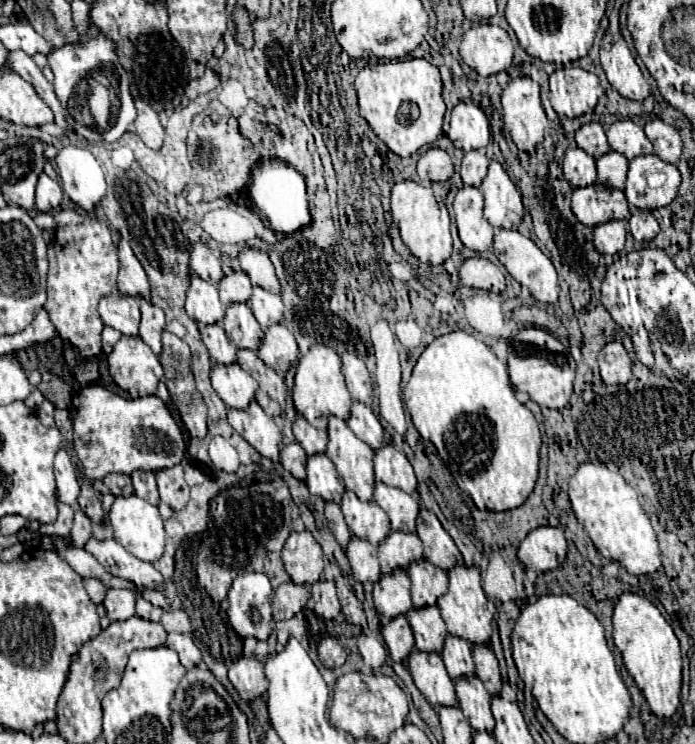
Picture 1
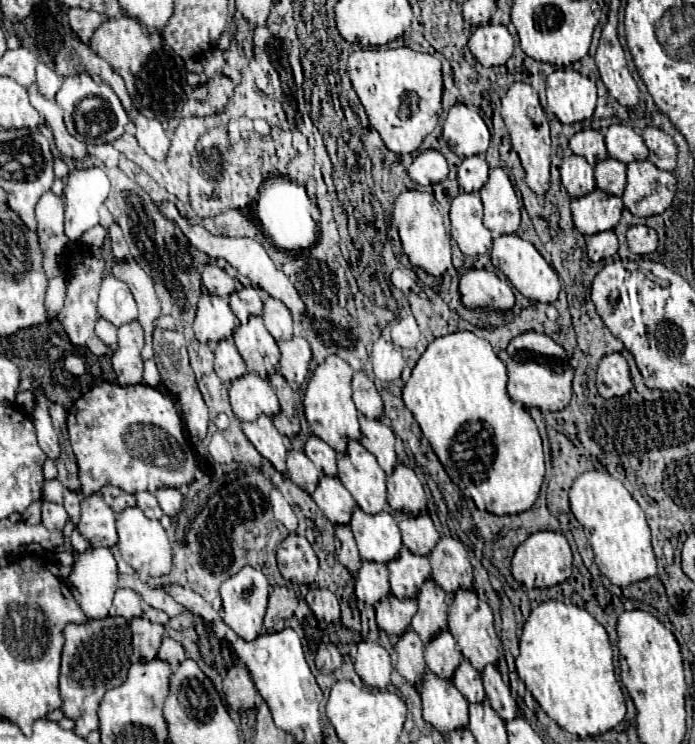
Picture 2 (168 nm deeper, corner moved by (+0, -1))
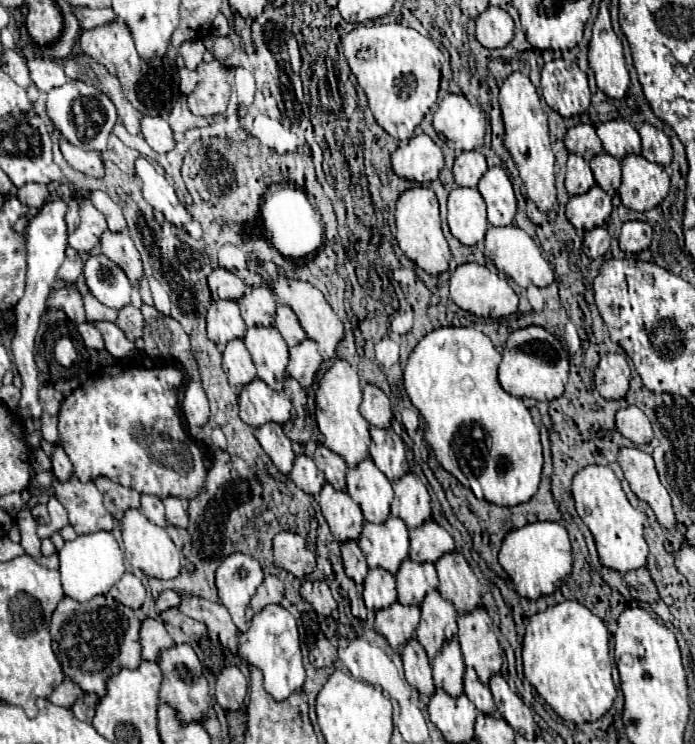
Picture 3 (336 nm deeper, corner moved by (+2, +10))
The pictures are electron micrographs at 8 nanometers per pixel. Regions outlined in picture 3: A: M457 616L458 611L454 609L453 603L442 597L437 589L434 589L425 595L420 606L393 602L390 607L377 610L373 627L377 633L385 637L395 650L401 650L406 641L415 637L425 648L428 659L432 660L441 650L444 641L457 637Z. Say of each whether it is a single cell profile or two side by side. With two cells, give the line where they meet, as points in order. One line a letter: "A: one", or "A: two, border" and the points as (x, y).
A: two, border (420, 606), (419, 620), (413, 633), (415, 636)

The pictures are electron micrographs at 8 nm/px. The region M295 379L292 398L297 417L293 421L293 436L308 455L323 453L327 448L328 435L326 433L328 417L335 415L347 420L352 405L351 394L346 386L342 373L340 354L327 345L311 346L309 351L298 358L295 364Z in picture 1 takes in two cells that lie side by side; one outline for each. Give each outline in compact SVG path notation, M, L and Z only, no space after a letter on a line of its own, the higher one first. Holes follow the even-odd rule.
M318 344L311 346L303 357L299 357L295 366L297 371L295 371L292 398L298 414L303 415L308 423L320 430L327 430L330 415L347 420L352 398L342 373L340 354L327 345Z
M301 414L293 421L293 436L308 455L323 453L327 448L328 435L326 430L320 430L307 422Z

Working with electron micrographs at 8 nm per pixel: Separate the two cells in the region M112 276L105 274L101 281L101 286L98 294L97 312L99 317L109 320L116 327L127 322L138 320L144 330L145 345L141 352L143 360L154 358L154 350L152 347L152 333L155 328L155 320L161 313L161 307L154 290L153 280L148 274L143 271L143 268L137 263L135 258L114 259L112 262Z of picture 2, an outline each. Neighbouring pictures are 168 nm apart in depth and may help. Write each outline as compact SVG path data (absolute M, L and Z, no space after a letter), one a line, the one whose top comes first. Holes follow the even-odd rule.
M135 258L114 259L112 262L112 274L127 284L135 303L137 303L138 318L144 330L145 345L141 352L143 360L154 358L152 347L152 333L155 328L155 320L161 313L161 307L154 290L153 280L143 271Z
M107 273L101 281L97 312L116 327L138 318L137 303L127 284Z

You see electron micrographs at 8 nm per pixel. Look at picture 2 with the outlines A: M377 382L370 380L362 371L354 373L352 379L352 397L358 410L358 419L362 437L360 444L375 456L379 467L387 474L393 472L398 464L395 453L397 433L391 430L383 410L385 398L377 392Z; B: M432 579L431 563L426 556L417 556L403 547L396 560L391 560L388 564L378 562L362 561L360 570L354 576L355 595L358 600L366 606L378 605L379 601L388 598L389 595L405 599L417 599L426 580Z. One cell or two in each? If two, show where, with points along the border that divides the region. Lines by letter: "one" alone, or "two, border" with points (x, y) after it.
A: two, border (358, 413), (362, 413), (368, 419), (384, 421)
B: two, border (386, 564), (388, 582), (392, 594)

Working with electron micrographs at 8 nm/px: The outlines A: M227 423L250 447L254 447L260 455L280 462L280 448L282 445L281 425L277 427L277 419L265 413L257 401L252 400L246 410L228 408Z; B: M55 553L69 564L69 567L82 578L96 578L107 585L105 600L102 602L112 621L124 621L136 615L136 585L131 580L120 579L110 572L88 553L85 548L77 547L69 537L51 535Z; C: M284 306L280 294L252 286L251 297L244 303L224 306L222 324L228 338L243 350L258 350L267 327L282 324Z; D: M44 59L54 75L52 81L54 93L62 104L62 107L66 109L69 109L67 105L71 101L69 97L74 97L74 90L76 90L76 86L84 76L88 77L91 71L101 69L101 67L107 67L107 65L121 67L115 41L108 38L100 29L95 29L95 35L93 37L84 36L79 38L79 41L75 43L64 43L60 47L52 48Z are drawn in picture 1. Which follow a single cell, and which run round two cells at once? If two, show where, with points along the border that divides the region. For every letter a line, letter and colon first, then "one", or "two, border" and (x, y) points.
A: one
B: two, border (108, 588), (123, 587), (134, 591)
C: two, border (246, 302), (253, 316), (263, 330)
D: one

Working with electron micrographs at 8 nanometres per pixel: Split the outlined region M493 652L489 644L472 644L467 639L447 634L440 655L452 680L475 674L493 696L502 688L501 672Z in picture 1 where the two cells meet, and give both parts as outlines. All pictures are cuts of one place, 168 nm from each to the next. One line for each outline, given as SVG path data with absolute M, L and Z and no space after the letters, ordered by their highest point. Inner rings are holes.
M447 634L440 655L452 680L474 674L472 643L467 642L467 639Z
M472 644L472 659L475 666L474 674L481 679L484 687L491 696L499 694L501 690L501 672L497 663L497 657L489 644Z

